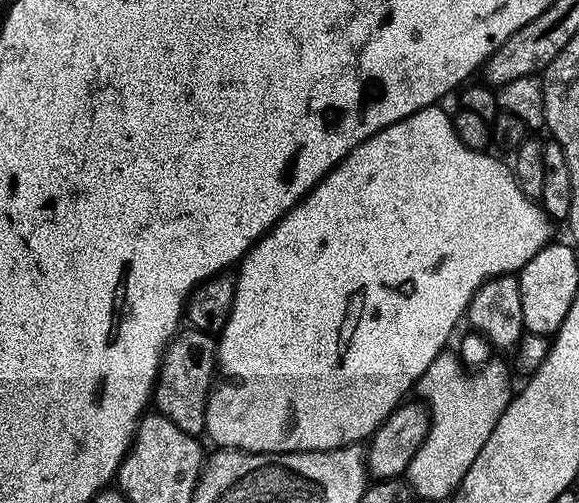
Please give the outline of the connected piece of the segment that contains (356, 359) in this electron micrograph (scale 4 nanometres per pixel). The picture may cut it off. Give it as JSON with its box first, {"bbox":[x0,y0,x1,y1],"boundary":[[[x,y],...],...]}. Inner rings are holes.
{"bbox":[206,112,549,452],"boundary":[[[416,112],[413,116],[407,116],[405,120],[400,120],[397,124],[392,124],[389,128],[383,128],[380,132],[375,132],[368,140],[363,140],[359,146],[350,153],[337,168],[332,169],[299,204],[295,204],[291,210],[272,227],[269,232],[257,240],[255,246],[249,250],[248,255],[239,261],[238,269],[240,273],[234,276],[236,286],[236,297],[230,318],[226,322],[224,331],[218,336],[218,372],[224,375],[224,384],[217,383],[213,387],[208,398],[208,409],[206,410],[206,432],[212,435],[212,440],[220,448],[238,448],[242,452],[327,452],[330,448],[344,448],[347,444],[360,444],[367,441],[375,432],[376,428],[387,418],[396,408],[397,404],[405,399],[408,391],[413,391],[414,385],[424,371],[434,362],[434,358],[445,351],[448,339],[452,336],[452,331],[456,328],[456,323],[462,320],[467,313],[468,304],[472,300],[473,294],[480,289],[481,284],[489,277],[496,278],[501,274],[516,274],[524,267],[538,250],[549,243],[548,236],[549,217],[542,214],[541,209],[531,200],[527,200],[522,194],[522,190],[516,185],[515,175],[504,164],[499,164],[489,153],[484,150],[468,148],[456,136],[455,127],[448,126],[445,132],[435,132],[428,128],[424,132],[424,112]]]}

